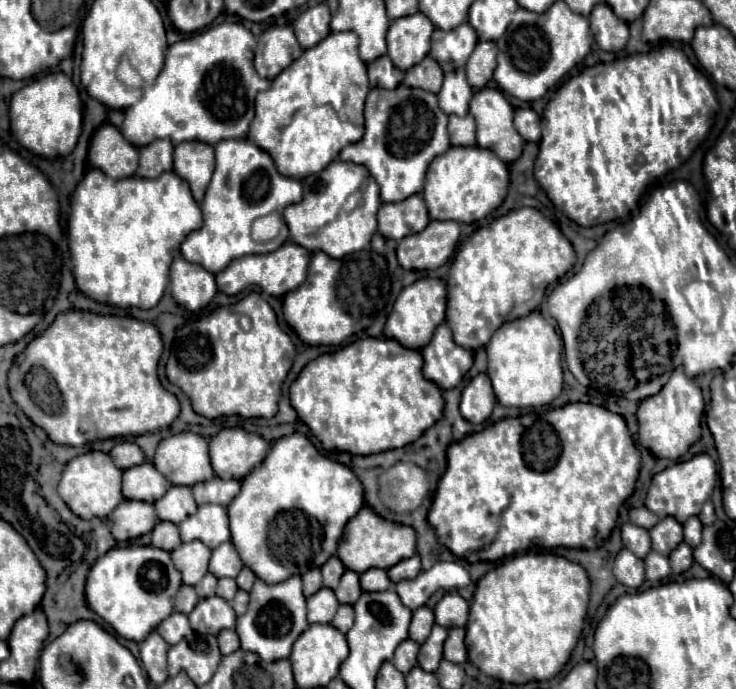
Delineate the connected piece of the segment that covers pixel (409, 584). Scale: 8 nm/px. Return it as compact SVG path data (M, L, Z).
M437 561L429 571L421 571L411 581L395 583L395 593L411 611L425 605L437 589L461 589L471 583L467 569L457 561Z

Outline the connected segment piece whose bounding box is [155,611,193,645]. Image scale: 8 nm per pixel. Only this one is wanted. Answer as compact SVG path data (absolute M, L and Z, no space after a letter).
M171 613L165 621L161 621L155 629L169 645L179 643L183 637L187 637L187 633L193 633L193 629L189 627L187 615L185 613Z

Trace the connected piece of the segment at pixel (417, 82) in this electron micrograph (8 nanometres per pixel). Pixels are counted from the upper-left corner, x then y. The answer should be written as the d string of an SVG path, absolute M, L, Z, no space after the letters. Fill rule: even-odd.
M425 57L421 63L413 65L405 73L403 83L409 87L419 87L419 89L427 89L431 93L439 93L441 83L443 83L443 71L435 59Z

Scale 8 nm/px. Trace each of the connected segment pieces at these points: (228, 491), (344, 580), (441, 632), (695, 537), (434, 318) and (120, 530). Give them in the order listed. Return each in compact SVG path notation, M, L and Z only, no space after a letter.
M213 477L211 481L193 485L193 495L199 505L203 503L217 503L217 505L229 505L233 497L239 493L241 483L237 479L223 481L219 477Z
M349 569L343 573L341 577L341 583L339 587L335 589L335 595L339 599L339 603L347 603L347 605L353 605L359 595L361 595L361 585L359 585L359 573L351 573Z
M433 625L427 641L421 645L419 651L419 665L425 671L437 671L439 661L443 659L443 643L447 639L447 629L443 629L441 625Z
M689 517L689 519L683 523L685 543L691 545L691 547L699 545L699 541L701 541L701 529L703 529L703 525L701 525L699 517Z
M431 277L417 279L413 285L405 287L399 293L393 311L385 323L385 331L383 331L385 337L399 341L407 349L423 349L423 345L427 345L427 341L431 339L435 327L445 321L445 301L447 301L445 285L439 279L431 279Z
M125 499L107 517L107 523L109 523L109 529L117 541L135 539L135 537L149 533L155 527L155 523L157 523L155 507L153 507L153 503Z

